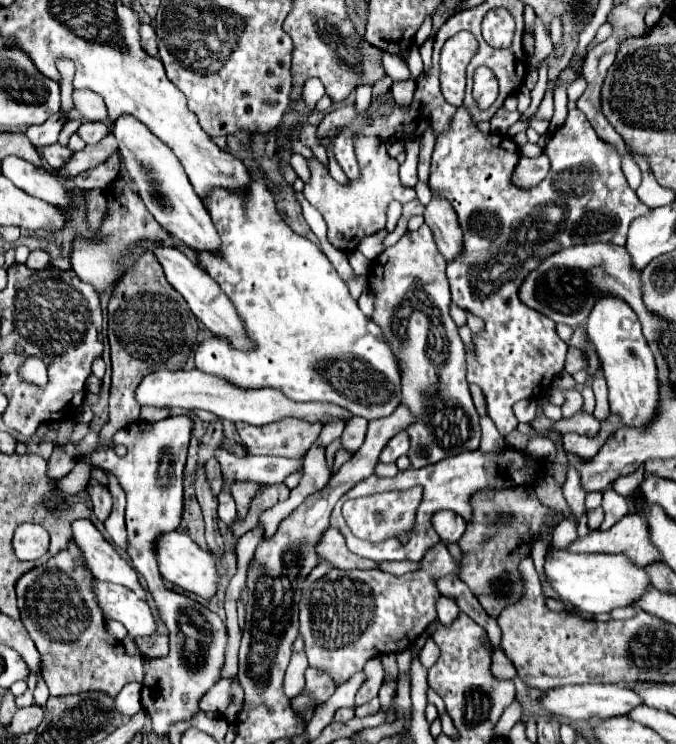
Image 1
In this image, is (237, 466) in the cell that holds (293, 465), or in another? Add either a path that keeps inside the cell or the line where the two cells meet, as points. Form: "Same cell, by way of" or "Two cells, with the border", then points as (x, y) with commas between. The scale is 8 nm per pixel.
Same cell, by way of (282, 471)

